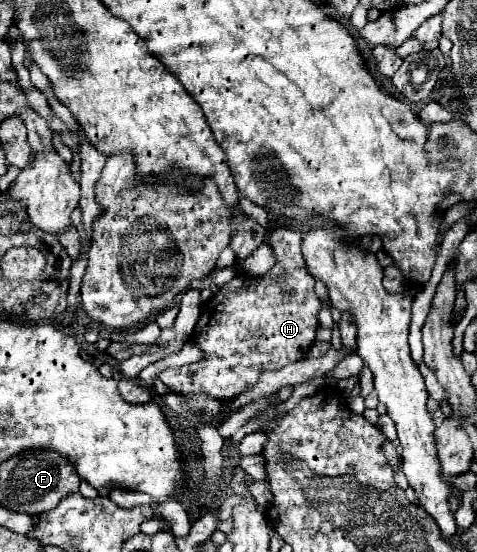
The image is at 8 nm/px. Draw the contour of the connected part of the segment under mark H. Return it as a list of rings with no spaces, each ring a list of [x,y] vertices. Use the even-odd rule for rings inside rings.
[[[273,229],[267,241],[277,257],[275,267],[263,277],[239,275],[203,303],[203,311],[193,331],[193,341],[203,349],[205,359],[163,371],[159,379],[167,387],[177,393],[203,391],[217,399],[229,399],[253,385],[261,369],[281,369],[309,353],[319,327],[317,311],[321,309],[321,301],[313,291],[315,277],[303,263],[301,239],[303,235],[299,229]],[[277,275],[285,275],[285,281],[275,283],[273,277]],[[285,289],[291,289],[293,295],[285,297]]]

